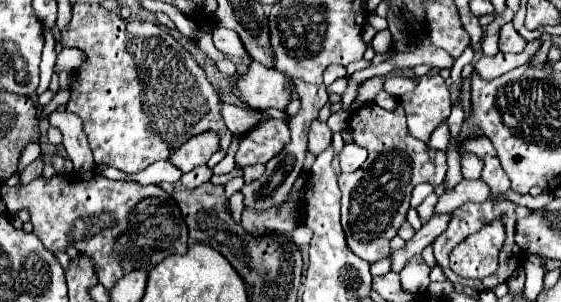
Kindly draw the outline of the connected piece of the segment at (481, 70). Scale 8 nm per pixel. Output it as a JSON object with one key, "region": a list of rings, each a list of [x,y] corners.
{"region":[[[535,38],[535,40],[527,42],[527,46],[525,46],[525,50],[521,54],[503,54],[503,52],[499,52],[499,54],[495,54],[491,58],[481,56],[477,60],[473,72],[483,80],[493,80],[493,78],[517,68],[517,66],[529,64],[531,58],[539,52],[539,48],[541,48],[541,38]]]}

